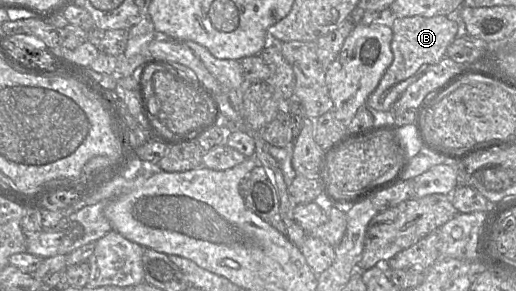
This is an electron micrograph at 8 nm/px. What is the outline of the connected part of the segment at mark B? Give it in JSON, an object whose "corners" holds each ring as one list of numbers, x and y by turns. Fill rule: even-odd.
{"corners":[[413,16,389,19,393,37,391,50,393,61,381,78,377,88,369,95,365,106,378,114,378,119,389,119,390,110,406,88,418,80,429,68,439,63,449,45,455,40,458,25,446,16]]}

